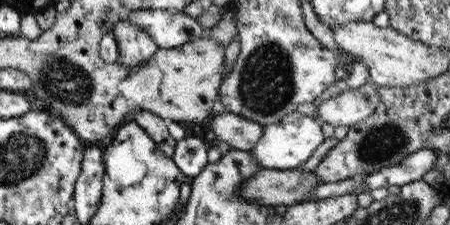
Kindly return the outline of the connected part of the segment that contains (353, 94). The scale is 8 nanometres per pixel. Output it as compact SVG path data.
M365 83L358 88L338 89L335 94L318 107L316 120L322 126L347 127L371 116L379 104L379 86Z

